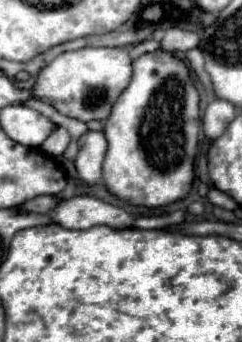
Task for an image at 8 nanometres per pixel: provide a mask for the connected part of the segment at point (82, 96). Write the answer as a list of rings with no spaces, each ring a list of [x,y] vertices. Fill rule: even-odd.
[[[80,48],[74,52],[62,52],[38,72],[32,84],[32,96],[80,122],[106,120],[112,104],[130,82],[130,64],[132,60],[126,48]]]

